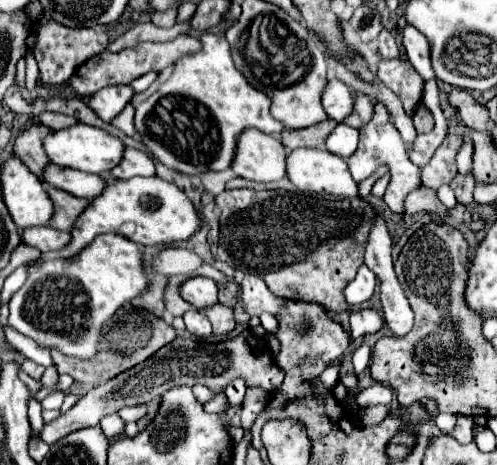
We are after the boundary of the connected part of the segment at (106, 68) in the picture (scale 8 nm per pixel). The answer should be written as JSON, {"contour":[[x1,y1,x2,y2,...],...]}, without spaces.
{"contour":[[179,34,175,40,169,42,141,42,133,48,125,48,123,52,111,54,111,52,101,52,93,58,89,58,81,68,77,68,77,72,71,76,71,86,77,92,77,96,85,98,87,94,95,94,97,90,105,88,105,86,117,86,117,84,129,84,131,80,147,74,147,72,159,72,163,68,167,68,169,64,177,62,181,58,181,54,189,54,195,52,197,48,201,48,199,40,191,34]]}

